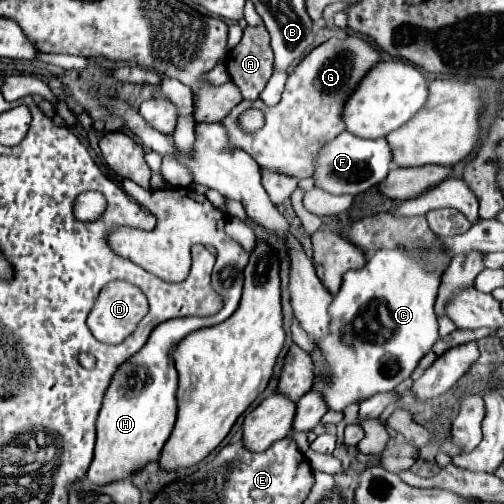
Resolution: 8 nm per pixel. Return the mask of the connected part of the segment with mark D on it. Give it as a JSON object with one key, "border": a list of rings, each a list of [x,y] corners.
{"border":[[[115,281],[101,291],[97,313],[89,315],[87,325],[97,341],[107,345],[119,345],[135,331],[145,313],[145,295],[125,281]]]}

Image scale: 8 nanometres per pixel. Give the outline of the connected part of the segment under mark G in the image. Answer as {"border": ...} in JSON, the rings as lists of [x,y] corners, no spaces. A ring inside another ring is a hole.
{"border":[[[351,33],[343,39],[331,37],[329,41],[315,47],[295,67],[295,71],[287,79],[279,105],[267,107],[257,99],[241,101],[231,111],[231,115],[223,121],[231,135],[231,143],[247,151],[259,163],[259,167],[283,171],[299,179],[313,175],[321,147],[333,141],[341,131],[345,131],[343,109],[349,95],[357,89],[361,79],[381,61],[381,53],[357,33]],[[247,109],[261,109],[265,113],[265,125],[255,133],[245,133],[239,127],[239,115]]]}

